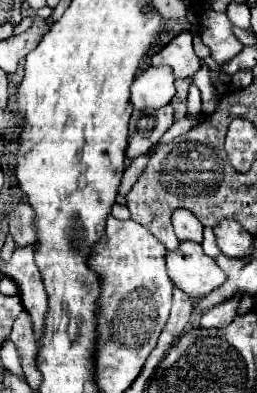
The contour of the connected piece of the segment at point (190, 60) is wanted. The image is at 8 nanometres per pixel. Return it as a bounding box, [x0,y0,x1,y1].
[151,30,201,78]

